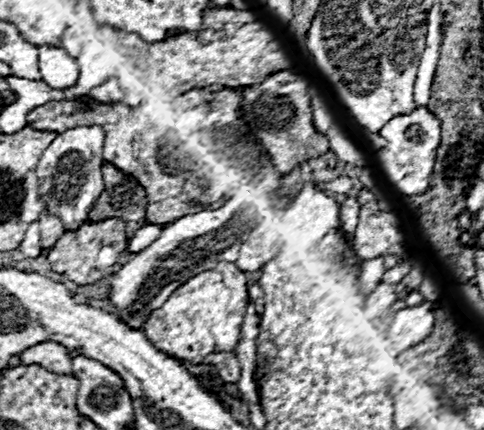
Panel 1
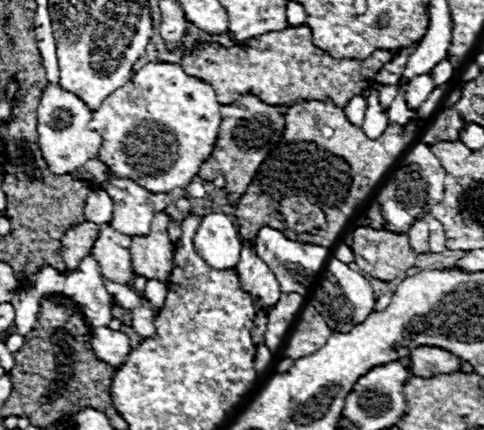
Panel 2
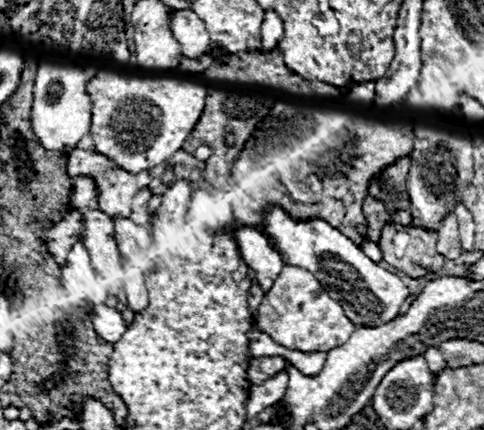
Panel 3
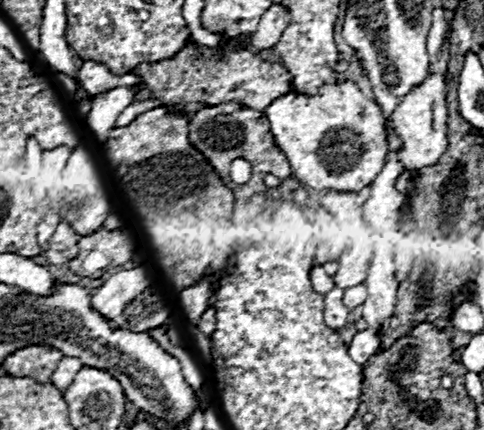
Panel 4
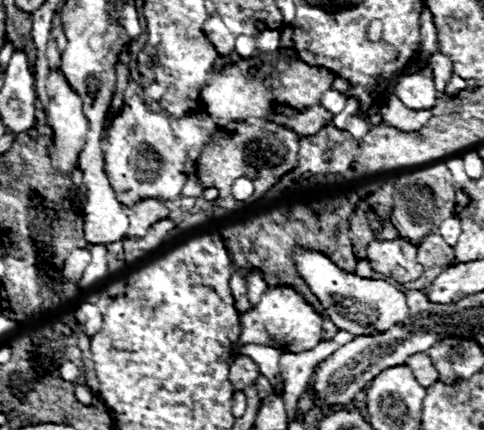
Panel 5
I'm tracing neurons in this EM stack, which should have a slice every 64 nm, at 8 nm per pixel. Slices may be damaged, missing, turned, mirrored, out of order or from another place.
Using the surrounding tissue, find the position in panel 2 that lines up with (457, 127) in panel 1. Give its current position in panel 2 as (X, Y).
(20, 113)

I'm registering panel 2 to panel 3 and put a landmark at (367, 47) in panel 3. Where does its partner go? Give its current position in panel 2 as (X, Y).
(396, 25)

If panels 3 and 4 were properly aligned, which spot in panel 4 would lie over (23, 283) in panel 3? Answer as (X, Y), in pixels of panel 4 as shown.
(440, 291)

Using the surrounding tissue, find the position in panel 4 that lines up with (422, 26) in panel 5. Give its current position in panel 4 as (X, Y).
(59, 20)

